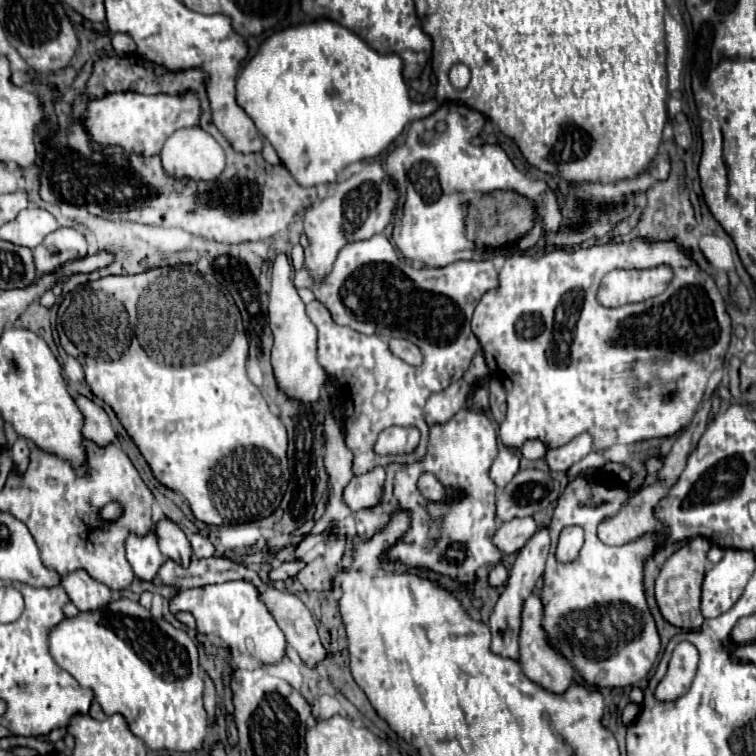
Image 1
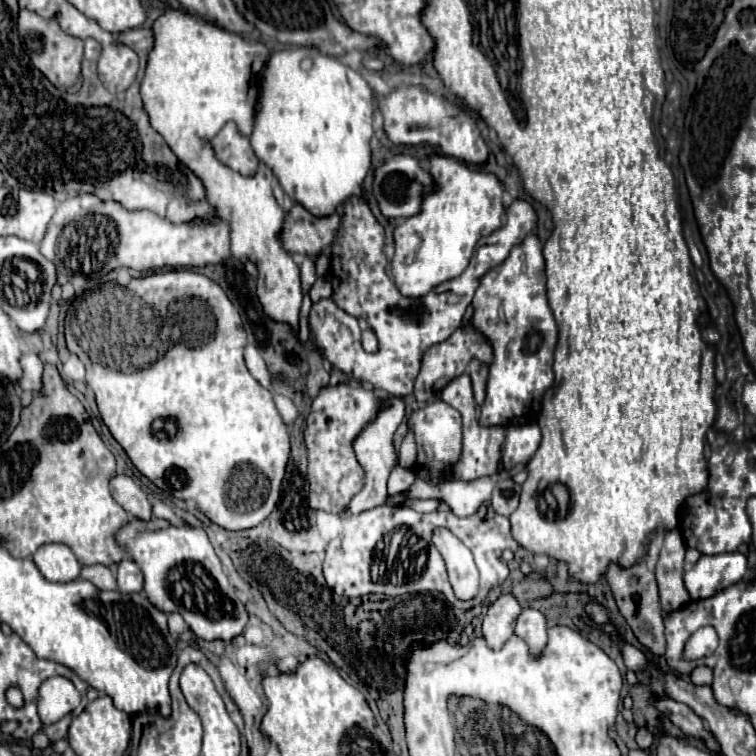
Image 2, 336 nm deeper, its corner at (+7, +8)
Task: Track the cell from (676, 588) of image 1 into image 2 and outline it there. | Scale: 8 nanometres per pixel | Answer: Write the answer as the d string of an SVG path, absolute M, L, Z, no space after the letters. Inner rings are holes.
M671 530L665 534L665 542L659 554L659 562L655 568L661 608L665 612L679 610L691 598L683 584L683 560L685 560L685 542L679 530Z

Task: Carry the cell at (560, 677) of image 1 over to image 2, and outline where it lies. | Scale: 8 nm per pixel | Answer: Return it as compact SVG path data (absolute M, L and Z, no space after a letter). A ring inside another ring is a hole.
M525 608L519 618L517 618L517 626L515 626L515 634L525 640L531 648L533 654L539 654L547 642L547 624L545 624L545 616L539 610L533 608Z

